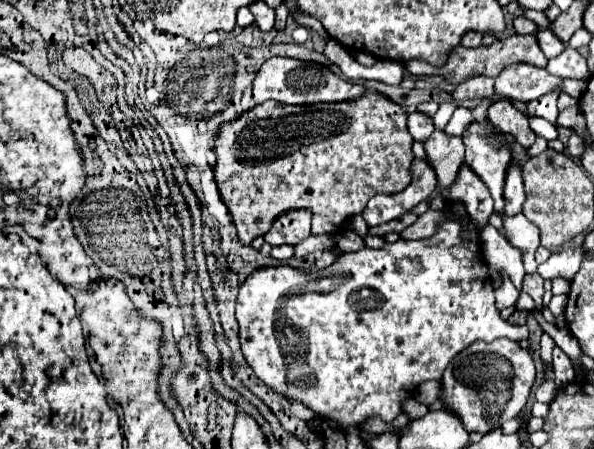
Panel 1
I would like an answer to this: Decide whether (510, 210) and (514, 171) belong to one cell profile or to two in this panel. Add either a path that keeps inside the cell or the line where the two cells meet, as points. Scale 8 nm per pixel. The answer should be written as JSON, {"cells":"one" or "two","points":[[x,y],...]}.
{"cells":"one","points":[[518,192]]}

